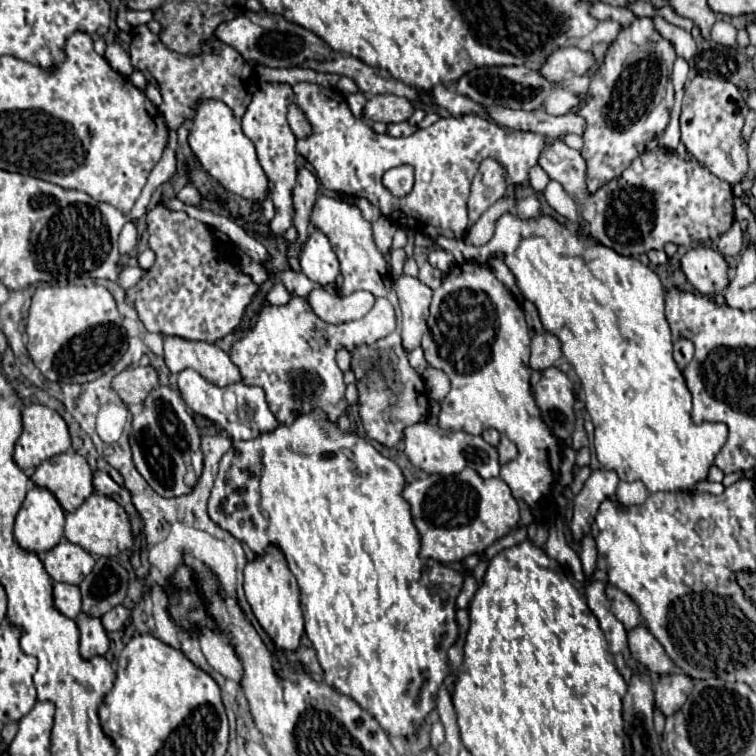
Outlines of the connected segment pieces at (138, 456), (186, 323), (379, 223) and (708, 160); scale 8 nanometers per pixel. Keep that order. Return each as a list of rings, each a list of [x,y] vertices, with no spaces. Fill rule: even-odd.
[[[161,385],[149,393],[143,403],[143,411],[133,417],[129,443],[133,449],[133,463],[137,471],[163,497],[177,497],[189,493],[191,487],[183,483],[187,467],[191,465],[195,475],[199,475],[203,469],[199,431],[193,421],[193,415],[187,409],[183,397],[169,387]]]
[[[163,205],[151,209],[147,213],[147,231],[149,247],[155,251],[157,261],[147,271],[147,275],[127,291],[127,301],[135,305],[145,327],[161,335],[177,335],[183,339],[207,343],[215,343],[217,339],[223,339],[227,333],[231,333],[241,323],[247,303],[259,289],[251,277],[237,271],[233,261],[227,259],[227,251],[223,251],[223,247],[213,241],[205,223],[189,219],[183,211],[169,211]]]
[[[381,215],[373,223],[373,237],[375,237],[375,243],[381,249],[381,253],[387,253],[391,249],[391,239],[393,239],[395,231],[397,231],[397,225],[389,217]]]
[[[698,74],[685,87],[683,111],[681,111],[681,139],[687,151],[705,165],[713,175],[725,179],[729,185],[737,185],[747,175],[747,147],[741,143],[741,127],[747,115],[747,103],[739,89],[723,77]]]

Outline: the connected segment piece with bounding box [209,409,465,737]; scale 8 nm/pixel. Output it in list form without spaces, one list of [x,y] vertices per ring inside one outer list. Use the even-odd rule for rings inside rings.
[[[317,409],[317,411],[311,411],[309,417],[305,417],[305,415],[297,417],[295,423],[289,427],[279,425],[269,435],[259,435],[257,439],[251,439],[251,441],[235,441],[219,463],[219,473],[217,473],[217,479],[211,489],[211,497],[209,497],[209,517],[219,527],[225,527],[233,537],[237,537],[239,541],[245,541],[253,553],[257,553],[257,555],[263,553],[267,549],[267,545],[277,545],[283,551],[283,555],[287,557],[289,569],[295,575],[299,589],[301,589],[305,633],[317,651],[321,667],[325,671],[345,669],[347,671],[345,677],[341,677],[341,675],[335,677],[335,681],[333,681],[335,689],[353,697],[359,703],[359,707],[369,711],[377,719],[377,723],[393,737],[415,735],[417,729],[425,723],[425,717],[437,707],[437,693],[439,693],[445,677],[451,675],[451,671],[453,671],[449,665],[447,651],[459,639],[455,601],[463,589],[463,581],[465,581],[463,571],[455,571],[453,567],[443,565],[435,559],[421,559],[419,557],[419,531],[411,519],[411,505],[401,495],[403,489],[405,489],[405,479],[403,479],[403,473],[395,461],[383,457],[371,443],[367,443],[367,439],[363,439],[355,433],[339,431],[339,427],[335,423],[329,423],[325,413],[321,409]],[[345,449],[353,451],[353,455],[355,455],[353,461],[347,459]]]

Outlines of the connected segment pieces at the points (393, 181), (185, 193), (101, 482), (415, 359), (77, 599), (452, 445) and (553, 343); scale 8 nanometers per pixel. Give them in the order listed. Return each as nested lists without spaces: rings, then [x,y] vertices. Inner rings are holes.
[[[401,165],[385,171],[383,175],[383,185],[393,193],[393,195],[407,195],[413,189],[413,167]]]
[[[187,181],[187,185],[177,193],[177,197],[179,197],[183,203],[189,203],[189,205],[197,205],[197,203],[199,203],[199,191],[193,187],[191,181]]]
[[[95,471],[95,491],[101,493],[101,495],[111,495],[111,497],[117,497],[121,487],[103,471]]]
[[[421,347],[414,349],[409,354],[410,365],[417,370],[419,375],[422,375],[423,371],[428,366],[428,363],[424,357],[424,352]]]
[[[53,583],[53,595],[55,595],[55,607],[75,619],[81,611],[81,591],[79,585],[69,585],[69,583]]]
[[[427,421],[415,423],[405,427],[403,431],[403,443],[405,449],[403,453],[407,459],[423,469],[425,473],[443,473],[443,475],[455,475],[463,471],[465,467],[473,467],[481,477],[499,477],[499,459],[497,459],[497,449],[491,447],[489,443],[483,441],[479,435],[469,435],[463,431],[443,431],[437,425],[431,425]]]
[[[541,333],[531,339],[531,359],[529,367],[535,371],[543,371],[557,363],[561,357],[561,343],[557,343],[555,335]]]

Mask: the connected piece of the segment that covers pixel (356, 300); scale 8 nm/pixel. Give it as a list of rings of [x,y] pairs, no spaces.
[[[315,289],[309,295],[313,311],[327,323],[343,323],[361,319],[375,303],[375,297],[369,291],[355,291],[351,295],[329,295],[325,289]]]

